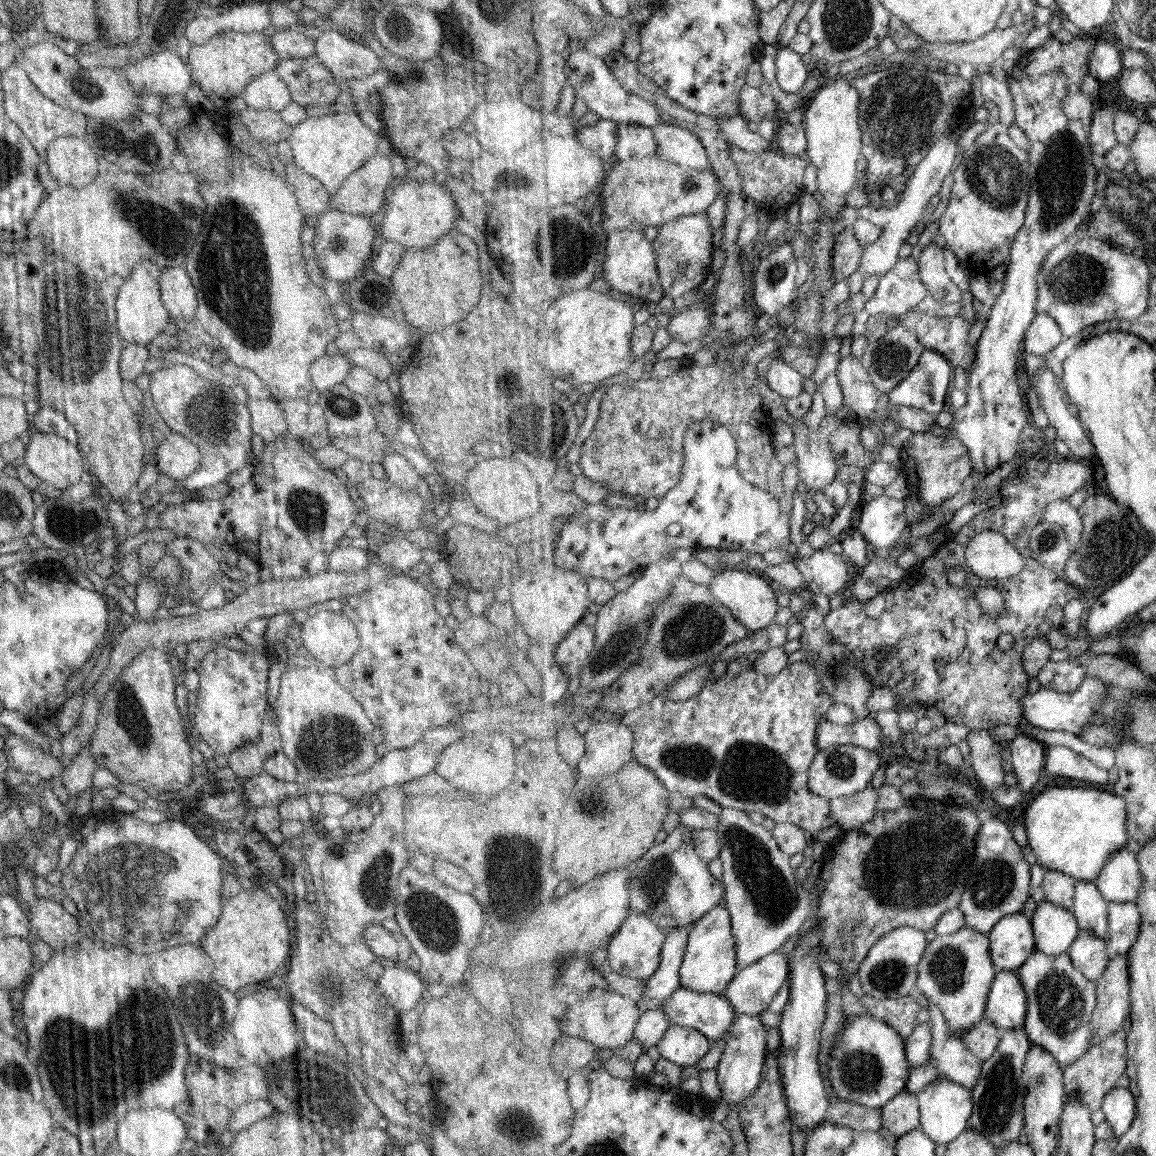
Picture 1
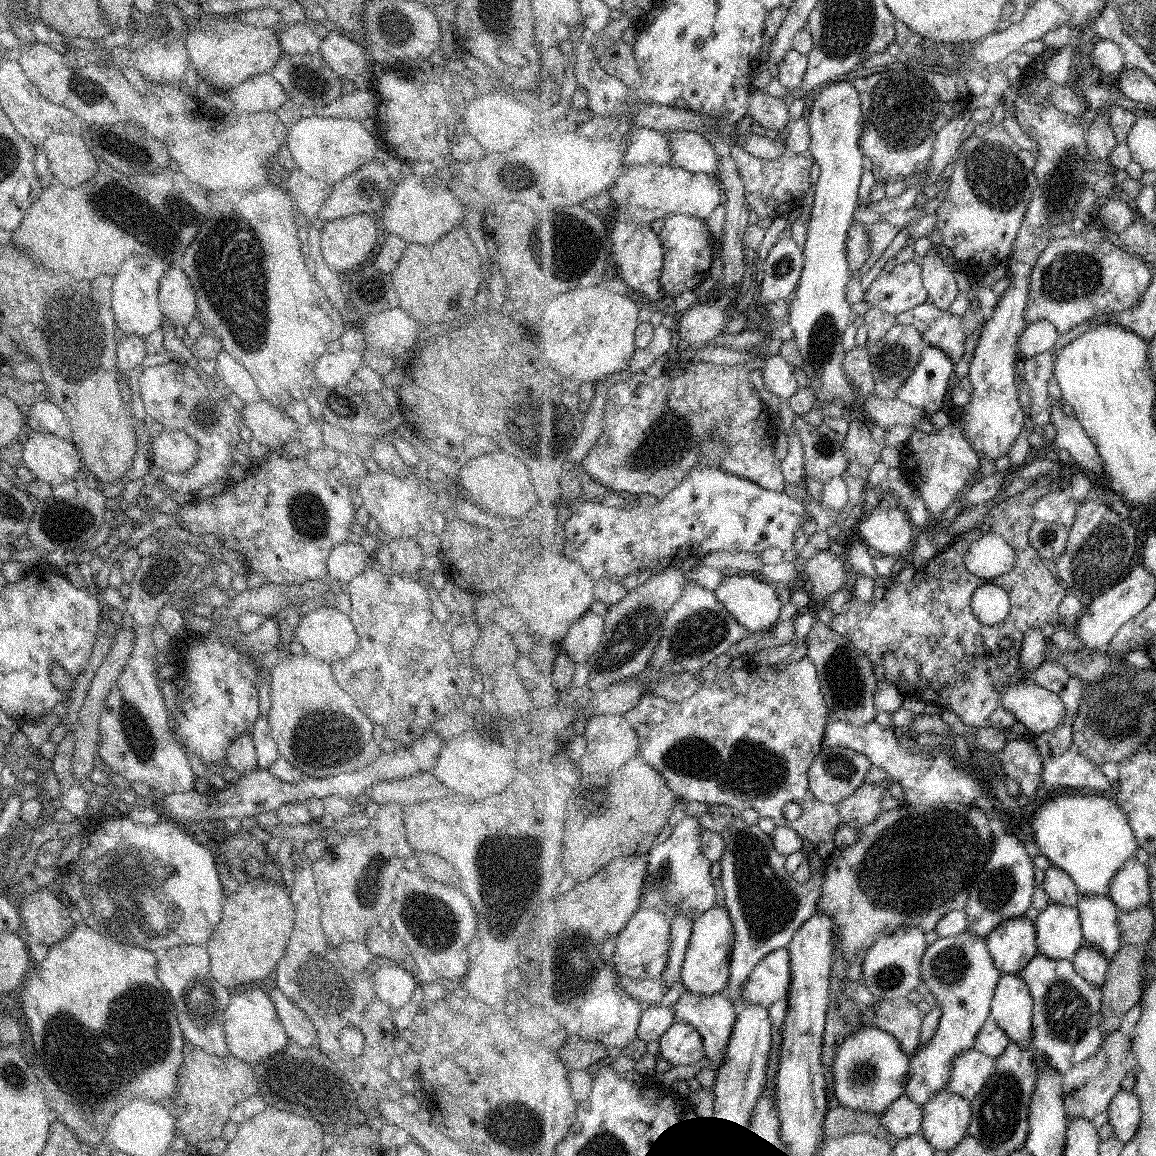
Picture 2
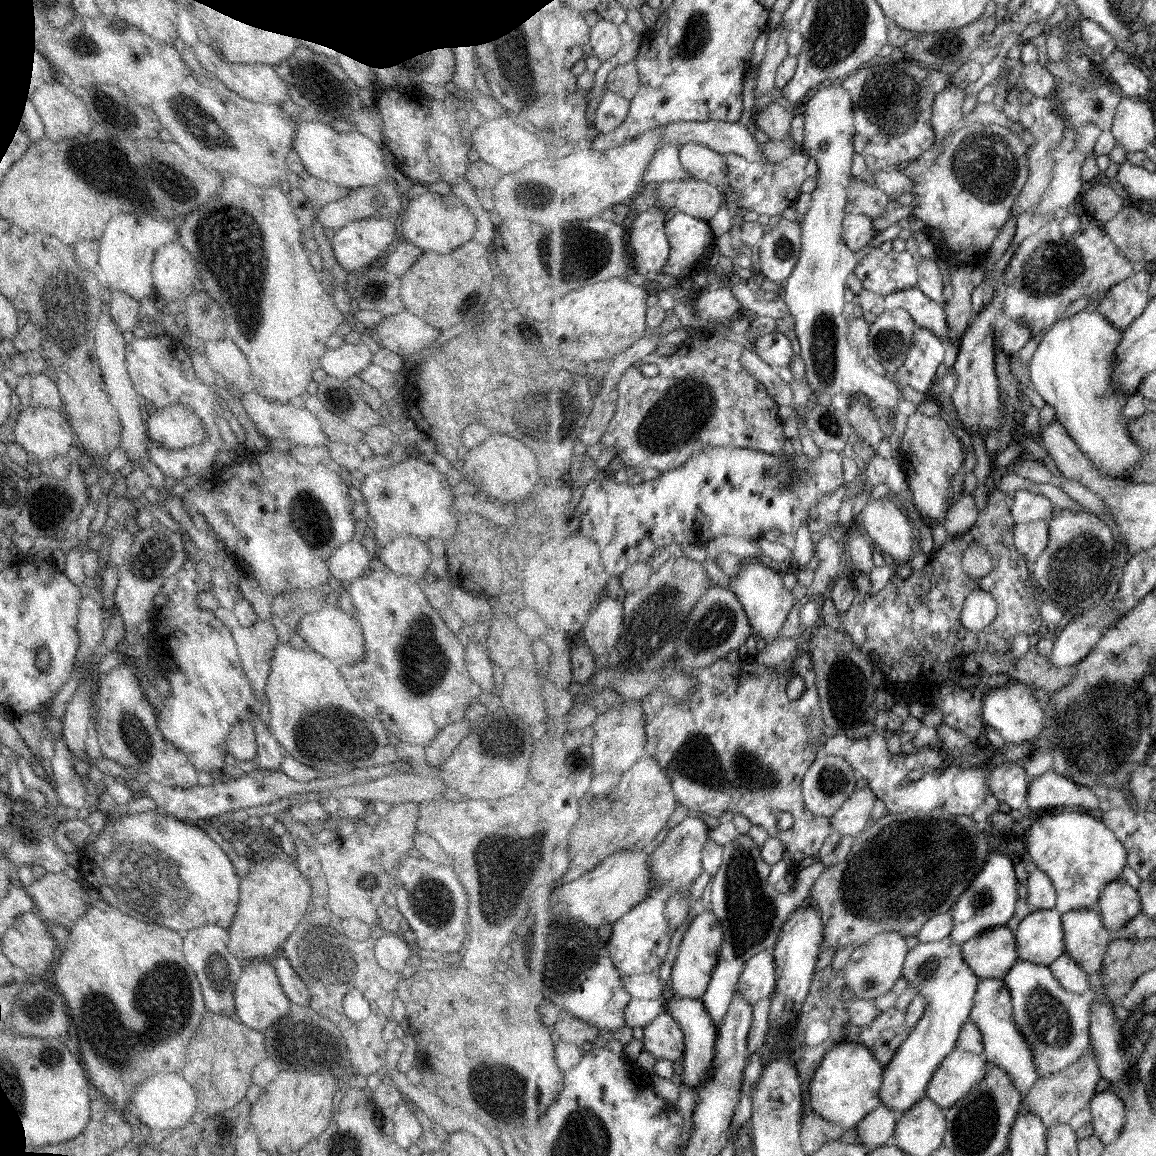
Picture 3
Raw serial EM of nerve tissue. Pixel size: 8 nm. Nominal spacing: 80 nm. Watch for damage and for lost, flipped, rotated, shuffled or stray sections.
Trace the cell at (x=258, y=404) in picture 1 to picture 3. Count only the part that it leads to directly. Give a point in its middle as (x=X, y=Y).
(x=275, y=420)

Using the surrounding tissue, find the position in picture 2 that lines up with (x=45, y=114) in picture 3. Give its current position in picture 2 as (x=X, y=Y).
(x=53, y=159)

